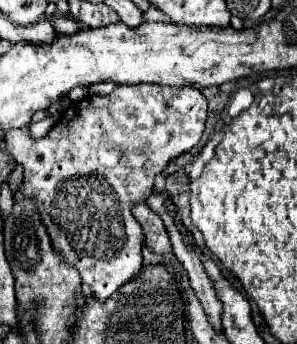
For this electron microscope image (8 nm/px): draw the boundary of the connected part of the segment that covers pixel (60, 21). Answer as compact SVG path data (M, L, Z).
M57 17L57 19L55 19L55 27L57 27L63 35L71 35L71 33L81 31L81 25L79 25L79 23L69 21L69 19L63 19L63 17Z

